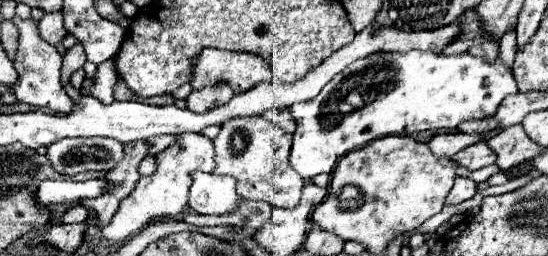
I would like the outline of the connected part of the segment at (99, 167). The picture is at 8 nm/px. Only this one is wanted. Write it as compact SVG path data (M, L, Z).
M108 137L62 139L48 147L52 167L62 175L84 171L112 171L124 159L124 145Z

